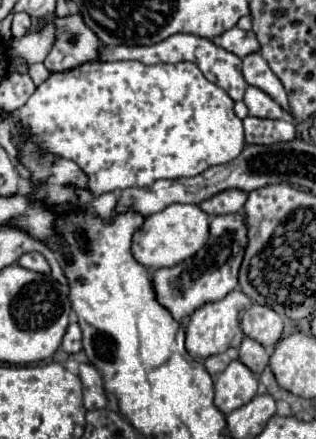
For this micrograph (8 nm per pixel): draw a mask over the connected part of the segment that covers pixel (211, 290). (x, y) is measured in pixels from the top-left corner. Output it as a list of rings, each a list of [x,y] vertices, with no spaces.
[[[227,213],[211,217],[209,243],[197,255],[171,269],[157,269],[153,273],[153,285],[159,303],[165,305],[177,321],[189,317],[195,309],[199,309],[205,303],[223,299],[229,291],[237,287],[239,267],[247,247],[247,231],[249,229],[245,213]]]

